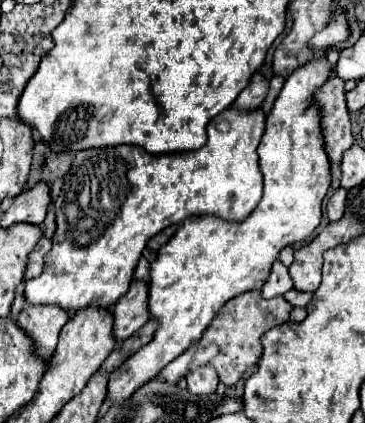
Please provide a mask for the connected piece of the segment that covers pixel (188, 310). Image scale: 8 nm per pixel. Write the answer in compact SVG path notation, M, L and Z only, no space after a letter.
M332 18L328 28L310 40L310 46L316 48L316 58L296 68L296 72L286 78L286 84L266 118L266 132L257 149L263 195L248 220L226 222L216 216L188 218L158 250L156 260L150 264L148 280L148 312L150 318L158 322L158 328L154 332L154 340L132 354L110 376L106 396L110 404L128 400L140 384L154 380L170 360L200 340L208 324L230 298L248 290L260 290L266 284L280 250L308 238L320 224L322 200L330 188L330 164L324 152L320 116L316 112L318 108L314 106L312 92L332 74L324 48L346 38L346 18Z

